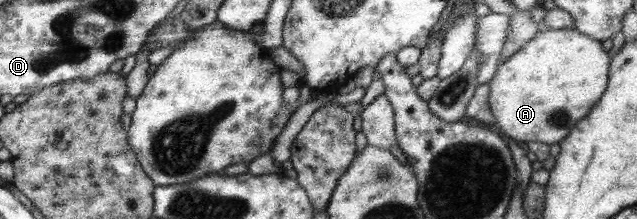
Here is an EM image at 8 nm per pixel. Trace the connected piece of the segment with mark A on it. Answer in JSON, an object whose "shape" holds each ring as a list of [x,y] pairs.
{"shape":[[[574,28],[543,29],[509,60],[498,63],[489,85],[489,109],[495,127],[521,145],[527,141],[553,144],[565,138],[575,121],[584,119],[608,87],[607,53],[599,41]]]}

